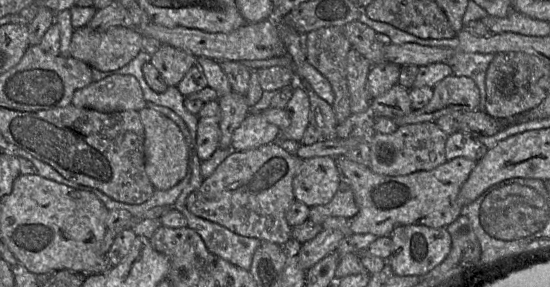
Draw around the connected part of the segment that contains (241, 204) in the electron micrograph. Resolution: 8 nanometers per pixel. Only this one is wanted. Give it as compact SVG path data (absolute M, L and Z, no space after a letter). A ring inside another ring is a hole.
M276 143L246 151L232 151L213 174L187 197L186 207L195 216L224 226L236 234L280 246L288 245L292 227L287 223L286 212L296 201L292 183L302 164L303 159Z

